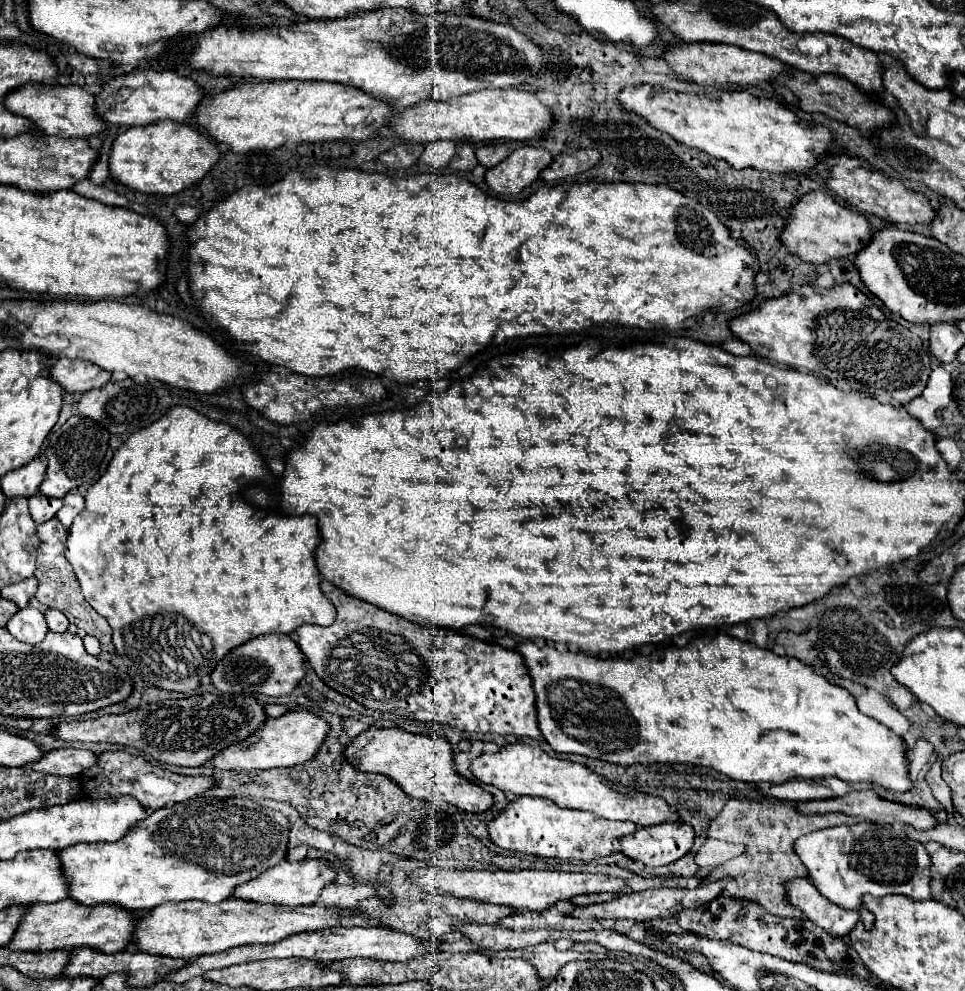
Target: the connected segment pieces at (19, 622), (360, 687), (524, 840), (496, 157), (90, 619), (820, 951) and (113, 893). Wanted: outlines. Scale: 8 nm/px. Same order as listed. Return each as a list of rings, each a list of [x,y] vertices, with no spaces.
[[[27,606],[23,610],[19,610],[9,622],[7,622],[7,630],[21,642],[27,642],[27,644],[37,644],[45,638],[45,634],[49,632],[47,628],[47,622],[45,622],[45,616],[33,608],[33,606]]]
[[[321,580],[321,592],[337,608],[335,622],[327,628],[301,626],[295,632],[297,646],[327,686],[379,712],[393,712],[419,722],[439,722],[461,732],[495,732],[503,736],[513,734],[541,740],[541,730],[535,716],[535,692],[519,652],[463,636],[449,628],[425,628],[413,624],[365,600],[345,594],[327,580]]]
[[[519,796],[517,800],[509,802],[507,808],[497,812],[491,822],[487,822],[487,834],[491,842],[503,850],[581,862],[609,856],[615,848],[615,840],[635,832],[635,828],[637,826],[633,822],[611,822],[583,810],[557,808],[557,804],[551,800],[535,796]]]
[[[493,144],[493,146],[479,146],[475,150],[477,160],[481,166],[485,166],[487,170],[497,166],[501,160],[505,160],[509,156],[509,148],[505,144]]]
[[[51,518],[43,524],[37,526],[37,536],[39,536],[39,548],[37,548],[37,570],[35,576],[39,580],[39,588],[35,592],[35,598],[47,606],[47,608],[57,608],[59,612],[63,612],[71,624],[75,624],[77,628],[83,628],[89,636],[95,636],[101,642],[101,648],[105,652],[115,650],[111,644],[111,626],[105,622],[105,618],[101,614],[97,614],[83,598],[79,582],[75,578],[75,572],[71,568],[71,564],[65,558],[65,540],[67,540],[67,530],[63,528],[63,524],[57,518]]]
[[[725,892],[717,896],[715,900],[711,900],[709,904],[703,904],[701,908],[681,912],[677,916],[677,924],[683,930],[693,932],[697,936],[705,936],[713,940],[729,940],[749,950],[767,952],[767,954],[773,954],[791,962],[803,962],[803,964],[809,964],[811,968],[825,970],[825,972],[837,972],[837,968],[833,966],[833,960],[847,958],[847,948],[849,948],[849,944],[845,944],[839,938],[829,936],[827,932],[821,932],[817,924],[813,924],[807,918],[771,916],[751,902],[733,900]]]
[[[195,798],[195,800],[187,800],[187,802],[179,802],[179,804],[173,804],[173,806],[165,806],[165,808],[159,808],[155,810],[153,814],[149,814],[147,818],[139,820],[121,840],[109,844],[109,842],[95,842],[95,844],[75,844],[75,846],[69,846],[69,848],[63,848],[57,852],[57,858],[61,862],[61,870],[63,870],[63,876],[69,884],[69,898],[77,904],[83,904],[83,906],[97,906],[97,904],[111,904],[111,906],[117,906],[117,908],[123,908],[123,910],[129,910],[129,912],[143,912],[143,910],[149,910],[161,902],[181,902],[181,900],[201,900],[201,902],[207,902],[207,904],[219,904],[221,900],[227,900],[229,898],[229,892],[233,892],[233,888],[237,884],[243,884],[243,882],[249,882],[253,878],[257,878],[261,872],[265,872],[267,868],[273,868],[275,864],[283,862],[285,860],[285,852],[287,852],[287,844],[289,844],[289,820],[277,812],[277,810],[271,810],[271,808],[265,808],[265,806],[259,806],[259,804],[253,804],[249,802],[247,798]]]

